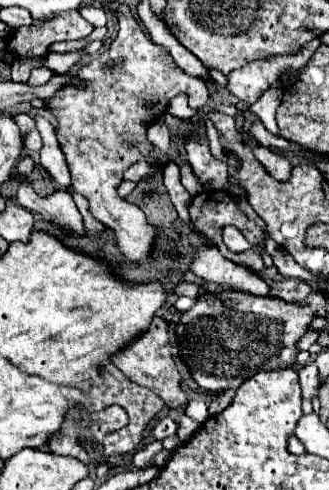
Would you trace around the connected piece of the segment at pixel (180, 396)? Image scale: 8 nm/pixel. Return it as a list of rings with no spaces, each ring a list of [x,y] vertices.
[[[156,316],[152,320],[150,330],[142,334],[142,338],[134,340],[134,344],[114,354],[114,364],[126,374],[128,380],[136,382],[138,386],[150,388],[154,394],[158,394],[168,408],[182,408],[188,402],[186,394],[180,388],[180,376],[178,376],[174,358],[170,356],[170,350],[168,350],[168,322],[164,318]]]

